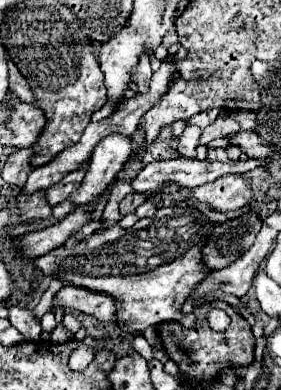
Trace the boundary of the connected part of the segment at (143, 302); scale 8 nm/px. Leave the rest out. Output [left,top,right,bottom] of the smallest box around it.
[34,207,212,333]

